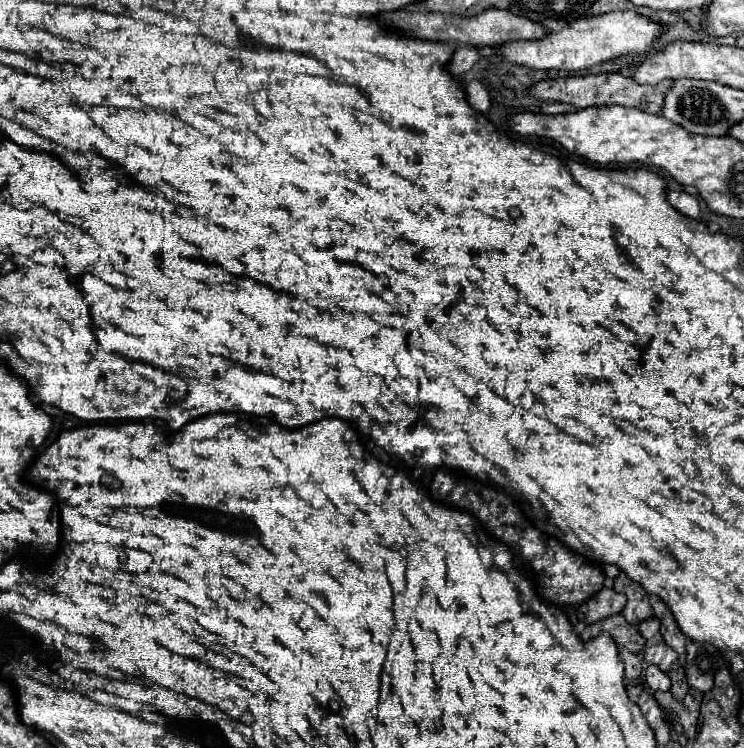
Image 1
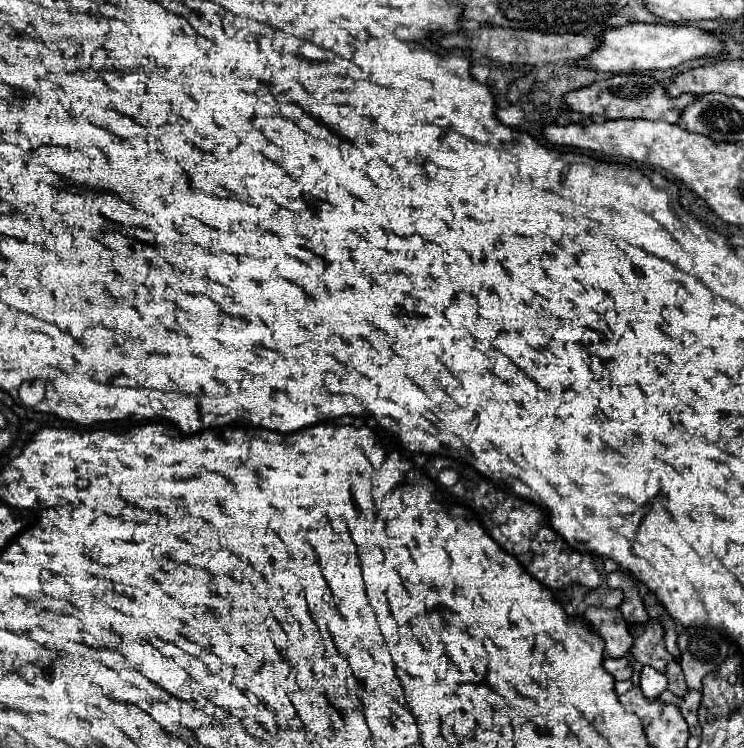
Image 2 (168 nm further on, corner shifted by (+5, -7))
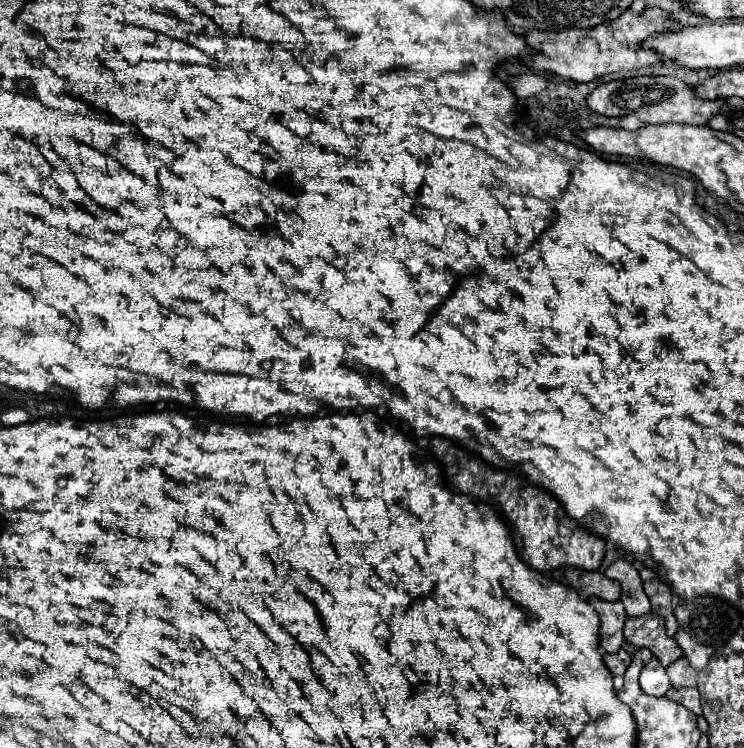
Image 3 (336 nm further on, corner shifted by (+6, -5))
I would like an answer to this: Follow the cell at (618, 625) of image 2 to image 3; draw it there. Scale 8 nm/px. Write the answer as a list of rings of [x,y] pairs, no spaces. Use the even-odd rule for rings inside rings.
[[[590,598],[588,600],[594,610],[600,616],[600,646],[608,652],[608,654],[616,654],[622,644],[624,644],[624,634],[622,634],[622,626],[626,620],[626,612],[622,602],[606,602],[600,598]]]

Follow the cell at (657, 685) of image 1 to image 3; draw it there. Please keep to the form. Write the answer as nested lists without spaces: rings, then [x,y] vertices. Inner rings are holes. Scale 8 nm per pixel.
[[[656,658],[646,662],[646,666],[644,666],[642,674],[640,674],[640,688],[648,696],[664,696],[670,686],[672,684],[668,680],[668,674],[666,674],[664,666]]]

